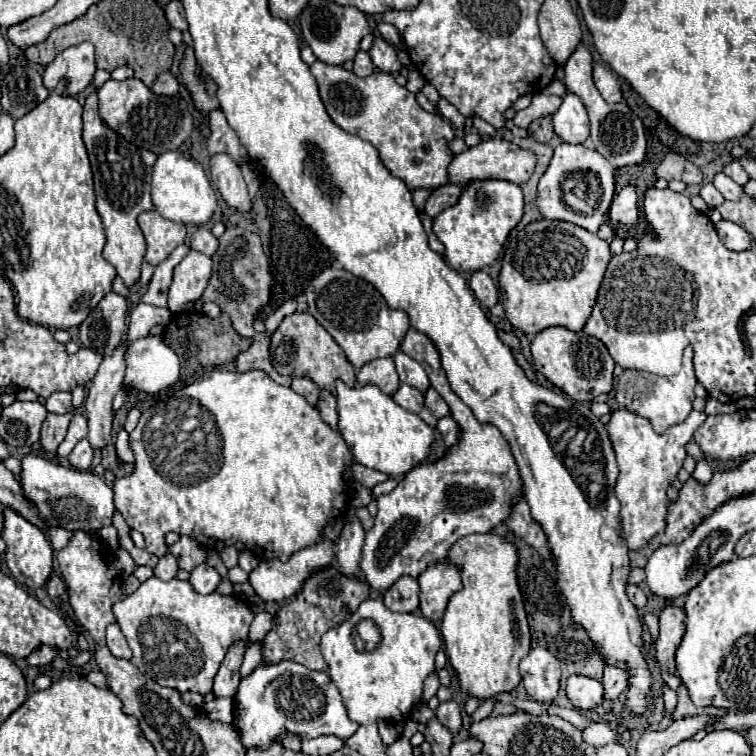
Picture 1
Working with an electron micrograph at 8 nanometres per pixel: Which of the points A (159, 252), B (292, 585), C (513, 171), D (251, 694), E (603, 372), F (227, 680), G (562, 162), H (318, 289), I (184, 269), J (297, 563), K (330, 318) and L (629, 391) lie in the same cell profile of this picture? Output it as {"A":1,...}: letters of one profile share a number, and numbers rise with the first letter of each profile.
{"A":1,"B":2,"C":3,"D":4,"E":5,"F":6,"G":7,"H":8,"I":9,"J":2,"K":8,"L":10}

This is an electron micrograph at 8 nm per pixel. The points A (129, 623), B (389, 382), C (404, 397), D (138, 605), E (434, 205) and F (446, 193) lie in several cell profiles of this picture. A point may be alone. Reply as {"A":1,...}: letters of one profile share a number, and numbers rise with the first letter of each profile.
{"A":1,"B":2,"C":3,"D":1,"E":4,"F":4}

